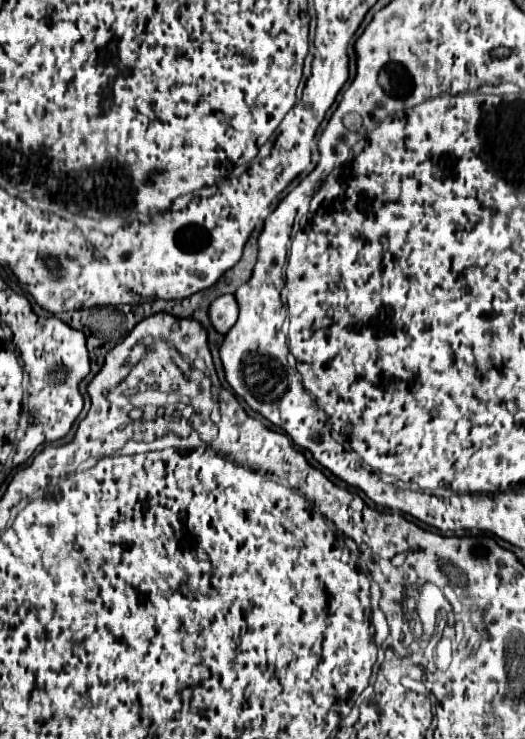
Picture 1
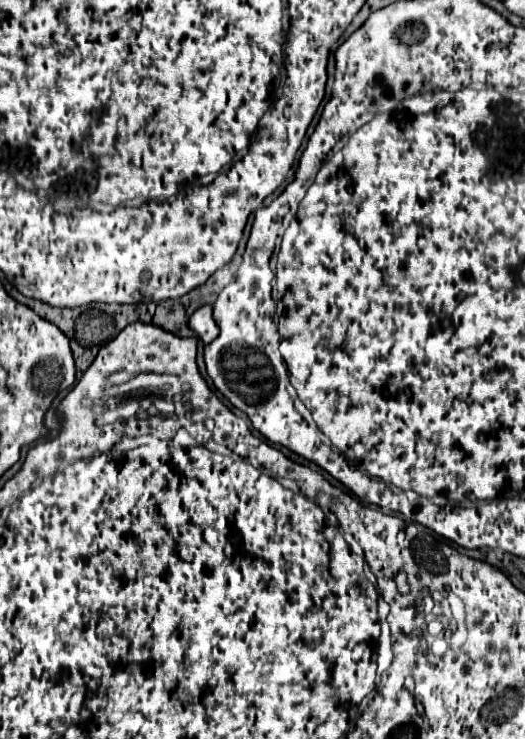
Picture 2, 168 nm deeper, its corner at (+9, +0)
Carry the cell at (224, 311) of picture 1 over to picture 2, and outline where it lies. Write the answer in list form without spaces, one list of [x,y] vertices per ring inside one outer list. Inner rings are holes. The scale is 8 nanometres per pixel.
[[[203,305],[203,307],[199,307],[199,309],[191,315],[191,319],[189,319],[191,329],[195,329],[195,333],[203,339],[203,343],[211,343],[211,341],[219,335],[217,321],[215,321],[211,309],[213,309],[211,305]]]

